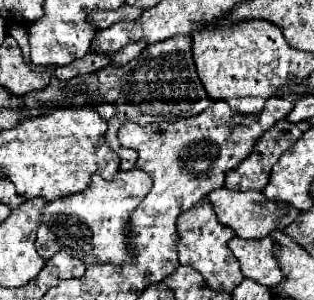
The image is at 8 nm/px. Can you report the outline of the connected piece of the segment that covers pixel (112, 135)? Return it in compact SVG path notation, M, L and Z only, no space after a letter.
M176 35L166 41L154 43L142 51L136 59L128 61L126 65L108 65L100 71L88 73L88 89L100 93L102 99L108 103L114 103L116 115L108 121L108 129L104 133L106 143L120 155L122 171L134 169L134 163L138 159L138 153L132 149L122 149L118 143L118 127L122 121L134 121L140 125L146 125L150 121L164 121L168 115L172 119L184 119L190 115L202 113L206 107L210 107L212 99L204 91L196 67L192 61L192 51L190 51L190 35Z

